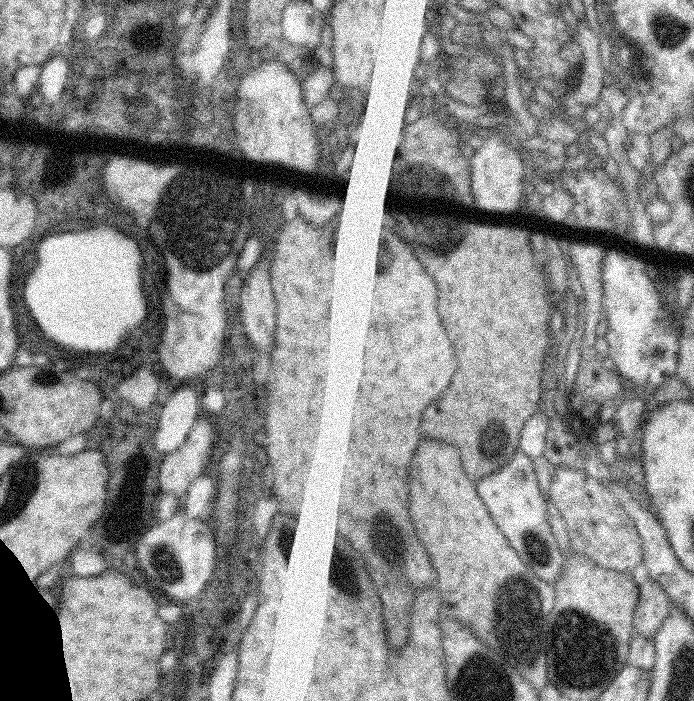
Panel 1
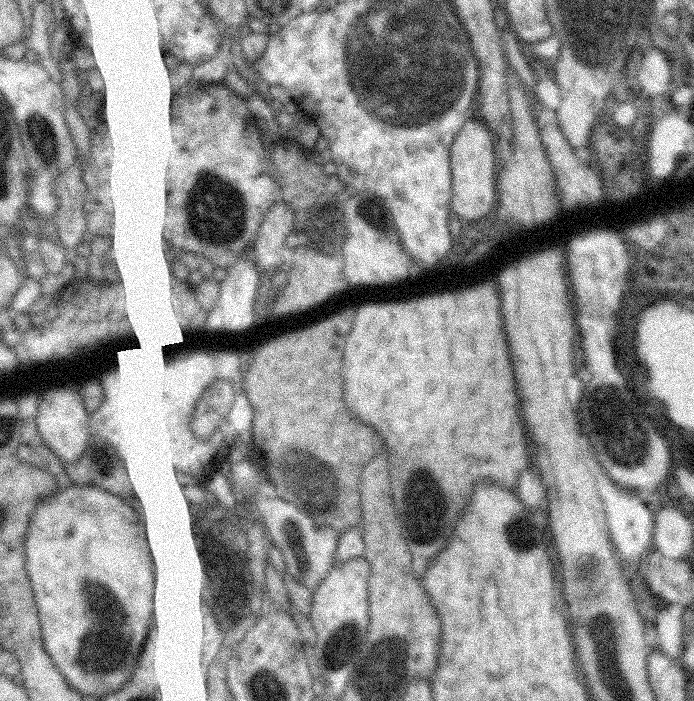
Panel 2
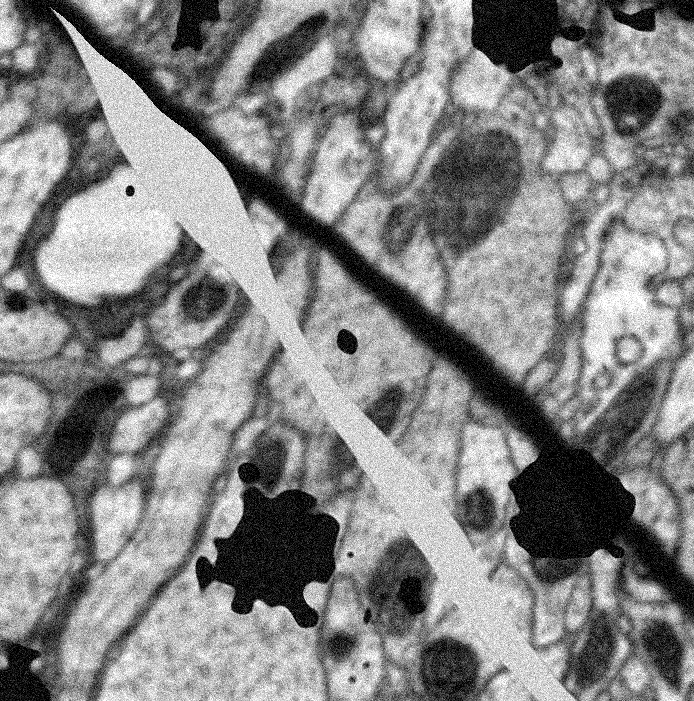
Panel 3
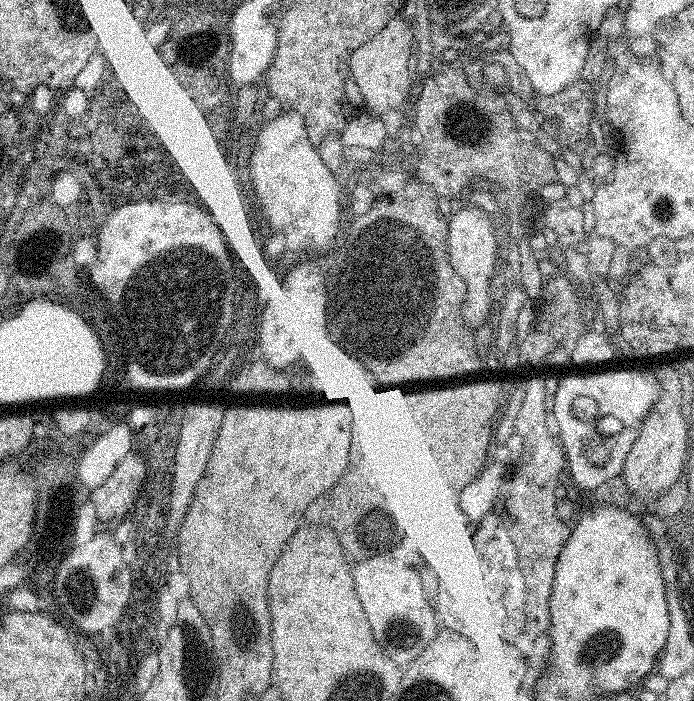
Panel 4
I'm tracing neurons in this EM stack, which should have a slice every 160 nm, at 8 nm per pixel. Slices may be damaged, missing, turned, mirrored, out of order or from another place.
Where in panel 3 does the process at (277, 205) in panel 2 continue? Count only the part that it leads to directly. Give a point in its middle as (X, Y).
(573, 145)

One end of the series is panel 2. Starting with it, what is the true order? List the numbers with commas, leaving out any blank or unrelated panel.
2, 3, 1, 4

